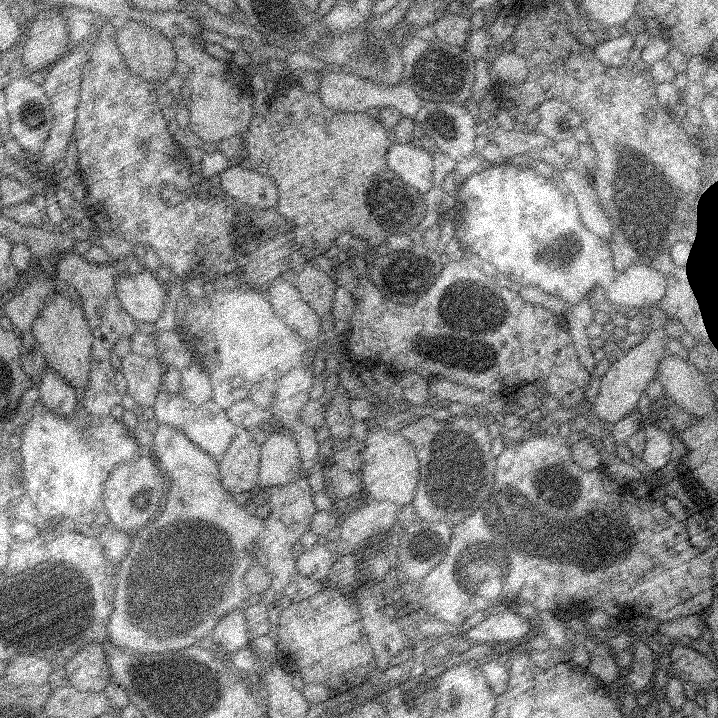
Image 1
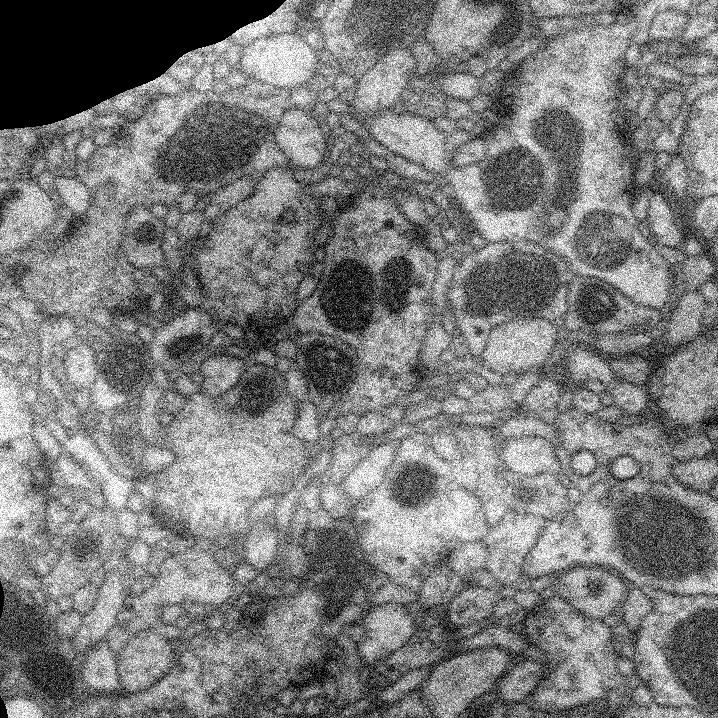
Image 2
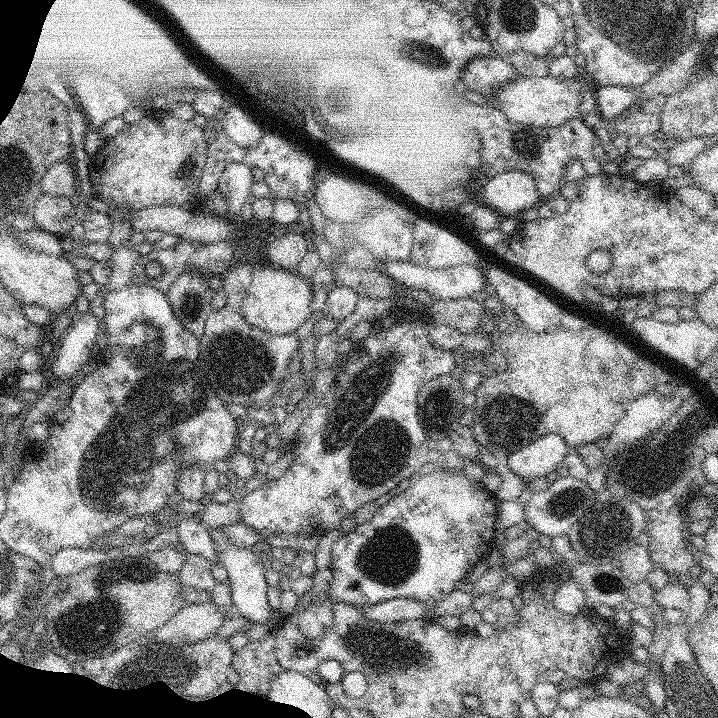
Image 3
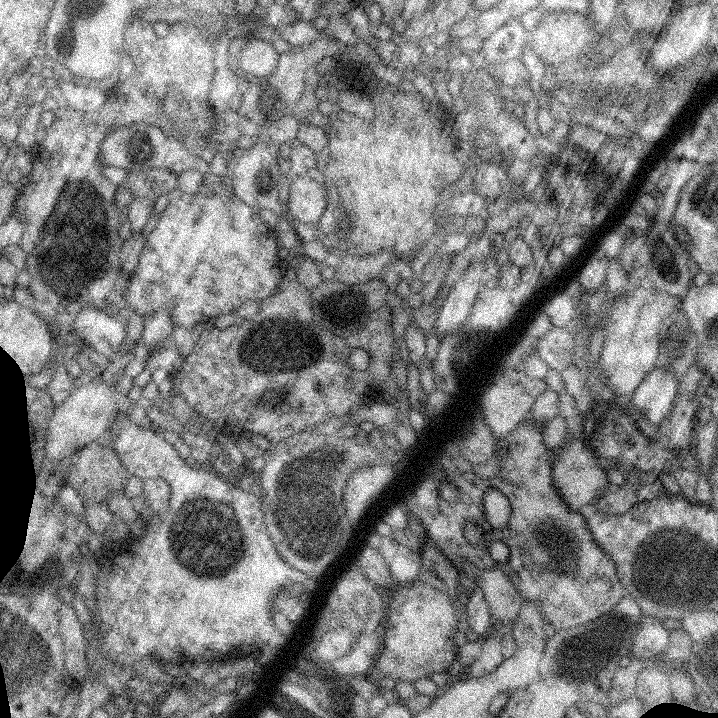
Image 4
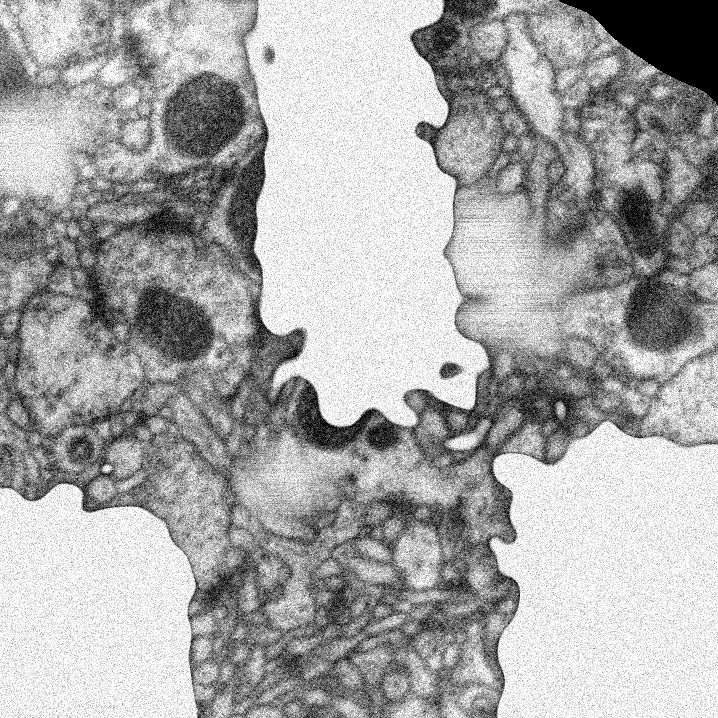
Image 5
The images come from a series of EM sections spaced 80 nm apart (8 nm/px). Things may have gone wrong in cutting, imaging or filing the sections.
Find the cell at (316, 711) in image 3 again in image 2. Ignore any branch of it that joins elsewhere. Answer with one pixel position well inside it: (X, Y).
(285, 60)

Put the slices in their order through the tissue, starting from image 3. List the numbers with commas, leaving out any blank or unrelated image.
3, 1, 2, 4, 5

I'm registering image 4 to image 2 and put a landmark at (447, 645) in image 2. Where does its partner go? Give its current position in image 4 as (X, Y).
(597, 316)

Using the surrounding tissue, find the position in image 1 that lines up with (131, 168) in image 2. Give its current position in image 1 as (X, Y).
(633, 115)

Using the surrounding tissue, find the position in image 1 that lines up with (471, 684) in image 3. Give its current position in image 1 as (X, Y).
(632, 121)

